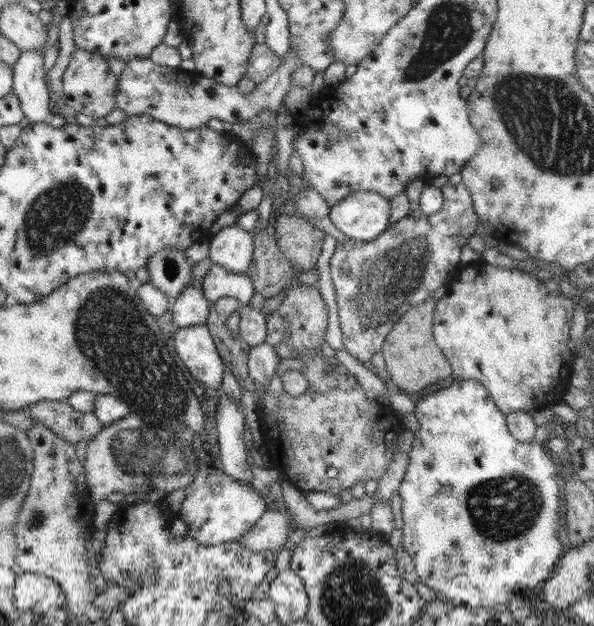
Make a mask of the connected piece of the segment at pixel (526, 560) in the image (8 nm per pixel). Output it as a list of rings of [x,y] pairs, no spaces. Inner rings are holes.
[[[457,379],[446,382],[442,390],[416,403],[414,414],[420,423],[420,429],[414,432],[415,439],[409,452],[407,471],[404,473],[398,493],[403,502],[401,508],[404,521],[402,547],[412,557],[420,582],[432,590],[432,596],[441,598],[454,606],[484,607],[495,610],[506,606],[514,594],[531,595],[535,587],[540,588],[551,575],[559,558],[566,551],[563,534],[565,522],[562,519],[563,500],[560,502],[560,486],[557,480],[560,477],[559,466],[554,465],[550,451],[545,449],[544,444],[534,439],[529,443],[518,442],[508,430],[507,416],[498,410],[486,388],[475,380]]]

